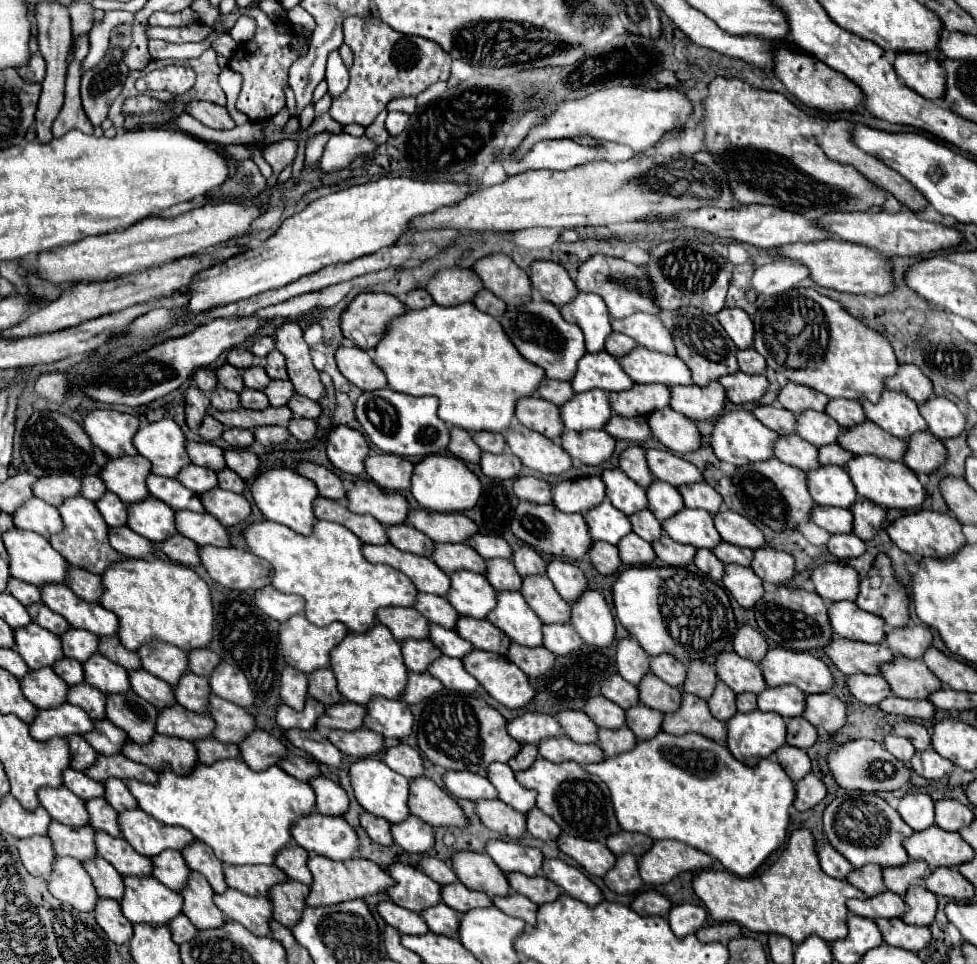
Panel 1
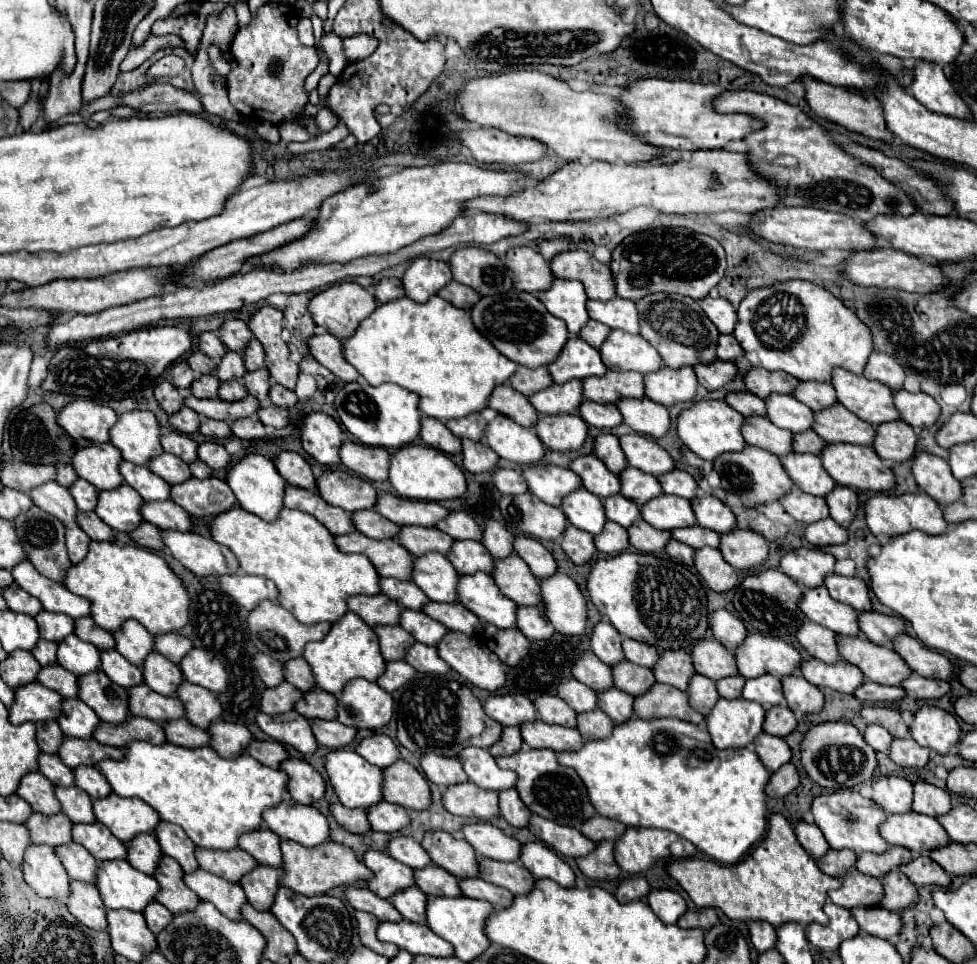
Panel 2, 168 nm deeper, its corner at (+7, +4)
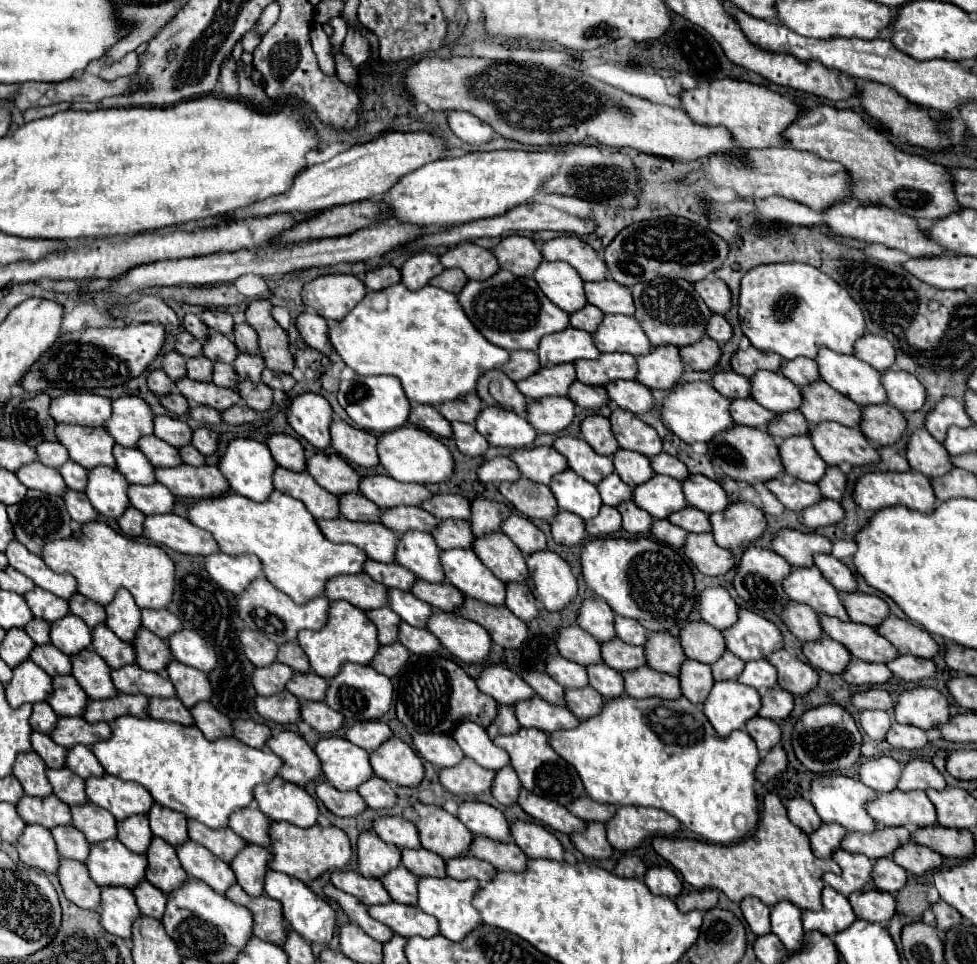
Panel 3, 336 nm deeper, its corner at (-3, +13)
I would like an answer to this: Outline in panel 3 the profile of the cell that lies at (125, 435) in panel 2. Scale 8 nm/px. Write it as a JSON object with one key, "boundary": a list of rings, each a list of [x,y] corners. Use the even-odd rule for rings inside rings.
{"boundary":[[[121,396],[111,400],[113,414],[105,422],[105,430],[117,444],[135,448],[141,436],[153,434],[153,412],[147,402],[137,396]]]}

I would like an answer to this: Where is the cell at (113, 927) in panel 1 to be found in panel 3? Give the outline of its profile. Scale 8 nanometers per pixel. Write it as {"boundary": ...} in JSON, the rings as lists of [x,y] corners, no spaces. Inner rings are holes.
{"boundary":[[[61,858],[59,868],[57,868],[57,876],[61,882],[63,894],[73,904],[77,904],[79,908],[97,910],[101,888],[97,884],[93,884],[93,880],[89,880],[89,872],[85,872],[83,862]]]}

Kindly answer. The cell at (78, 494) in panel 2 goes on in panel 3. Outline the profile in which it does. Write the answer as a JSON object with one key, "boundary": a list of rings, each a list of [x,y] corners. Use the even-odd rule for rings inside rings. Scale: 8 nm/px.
{"boundary":[[[67,460],[67,462],[59,468],[59,474],[63,476],[63,480],[65,480],[65,484],[67,484],[69,488],[83,492],[83,488],[85,488],[85,474],[87,474],[85,468],[81,468],[79,464]]]}

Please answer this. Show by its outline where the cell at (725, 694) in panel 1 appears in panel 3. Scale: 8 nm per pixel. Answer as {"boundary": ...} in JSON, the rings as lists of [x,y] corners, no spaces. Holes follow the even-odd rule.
{"boundary":[[[685,660],[685,664],[681,664],[679,668],[679,682],[681,682],[681,694],[693,704],[701,704],[715,680],[707,664],[697,660]]]}

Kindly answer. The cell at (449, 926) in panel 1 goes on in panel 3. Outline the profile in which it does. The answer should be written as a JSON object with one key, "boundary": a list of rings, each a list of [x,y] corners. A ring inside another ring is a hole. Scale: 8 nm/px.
{"boundary":[[[397,866],[381,878],[381,884],[389,892],[389,896],[395,902],[403,902],[403,904],[415,904],[417,900],[417,890],[413,888],[415,882],[417,878],[405,866]]]}

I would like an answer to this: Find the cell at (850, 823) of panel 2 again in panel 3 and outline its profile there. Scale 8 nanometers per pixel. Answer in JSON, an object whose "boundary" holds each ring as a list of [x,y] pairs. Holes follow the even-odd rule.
{"boundary":[[[825,774],[821,778],[811,780],[809,794],[811,794],[811,804],[815,806],[819,818],[827,824],[837,822],[849,832],[873,832],[873,828],[877,828],[875,820],[863,808],[863,804],[873,800],[873,796],[877,796],[877,792],[871,790],[869,786],[861,784],[859,780],[847,778],[847,776],[841,776],[841,774],[837,774],[837,776],[835,774]]]}

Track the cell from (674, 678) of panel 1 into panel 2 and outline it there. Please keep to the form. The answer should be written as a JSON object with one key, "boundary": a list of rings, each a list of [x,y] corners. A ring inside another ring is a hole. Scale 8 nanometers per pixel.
{"boundary":[[[625,639],[623,641],[623,651],[625,651],[627,661],[637,663],[637,665],[647,667],[647,669],[653,669],[655,663],[659,661],[659,651],[653,645],[649,645],[649,643]]]}

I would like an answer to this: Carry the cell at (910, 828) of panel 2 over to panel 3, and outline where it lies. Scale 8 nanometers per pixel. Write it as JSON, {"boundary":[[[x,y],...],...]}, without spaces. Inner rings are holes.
{"boundary":[[[891,790],[891,792],[879,792],[875,800],[865,804],[867,814],[879,824],[879,826],[933,826],[937,824],[937,816],[935,816],[935,808],[931,804],[931,800],[927,798],[927,794],[923,790]]]}

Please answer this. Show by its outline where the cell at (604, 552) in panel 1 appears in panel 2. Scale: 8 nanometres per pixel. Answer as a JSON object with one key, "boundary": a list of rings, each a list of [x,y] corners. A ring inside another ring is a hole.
{"boundary":[[[573,525],[567,527],[567,531],[563,533],[563,541],[561,547],[565,549],[565,553],[569,555],[571,561],[575,561],[575,565],[585,565],[593,559],[593,555],[597,553],[595,547],[595,539],[591,533],[583,533],[579,529],[575,529]]]}

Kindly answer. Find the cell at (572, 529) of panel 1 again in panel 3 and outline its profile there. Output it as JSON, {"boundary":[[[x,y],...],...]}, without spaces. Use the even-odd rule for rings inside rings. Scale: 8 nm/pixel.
{"boundary":[[[519,478],[515,482],[501,482],[497,488],[527,518],[551,520],[559,512],[557,500],[553,500],[545,484]]]}

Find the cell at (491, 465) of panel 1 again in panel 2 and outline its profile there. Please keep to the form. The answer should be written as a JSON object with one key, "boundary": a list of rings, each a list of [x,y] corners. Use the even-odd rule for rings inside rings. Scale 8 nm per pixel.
{"boundary":[[[463,441],[463,465],[471,473],[485,473],[493,471],[499,463],[499,455],[487,445],[487,441]]]}

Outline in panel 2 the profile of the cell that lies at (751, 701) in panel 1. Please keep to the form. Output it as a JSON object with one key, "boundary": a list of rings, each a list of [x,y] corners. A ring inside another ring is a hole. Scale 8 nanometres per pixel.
{"boundary":[[[735,675],[735,677],[727,677],[727,679],[719,681],[717,691],[723,699],[739,699],[743,685],[745,685],[745,679],[741,675]]]}

